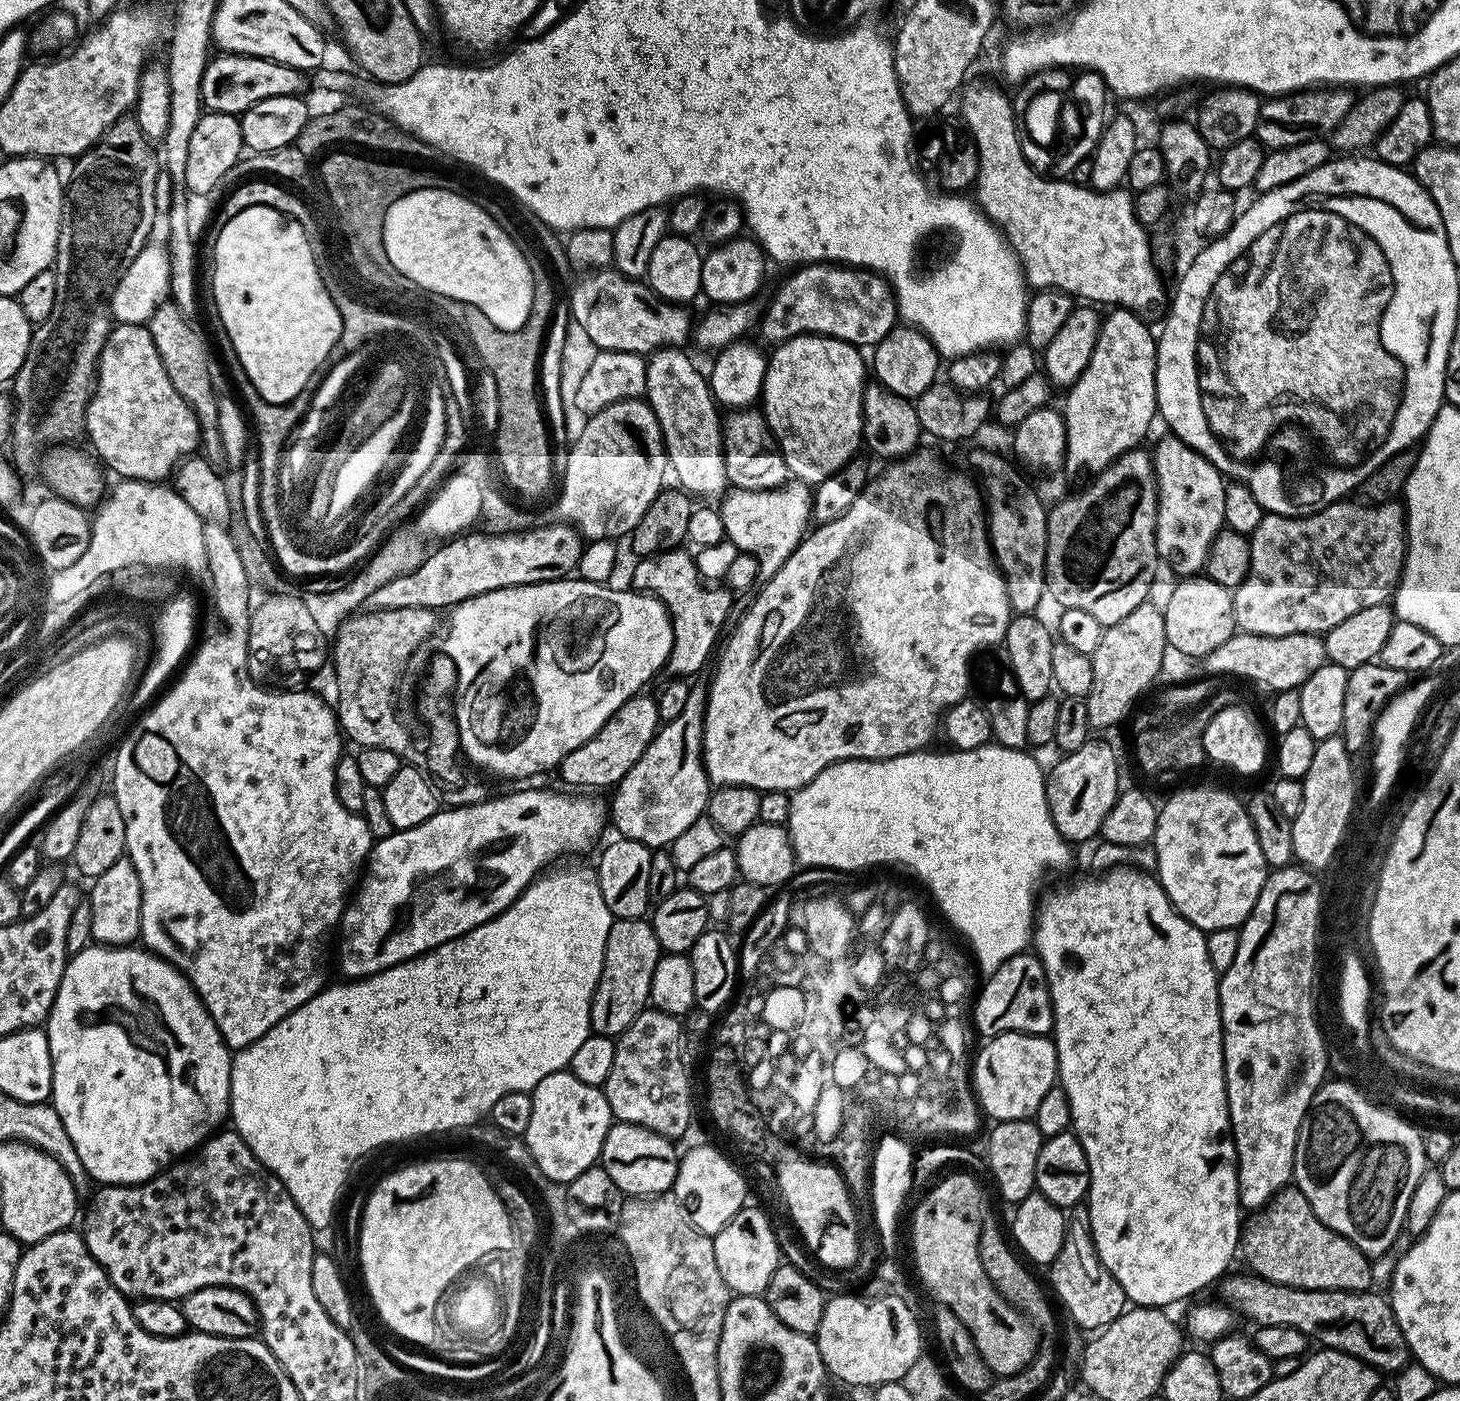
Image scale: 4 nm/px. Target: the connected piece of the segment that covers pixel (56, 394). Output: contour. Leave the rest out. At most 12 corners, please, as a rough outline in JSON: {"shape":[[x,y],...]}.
{"shape":[[121,116],[66,180],[58,298],[14,381],[21,473],[86,432],[109,300],[156,224]]}

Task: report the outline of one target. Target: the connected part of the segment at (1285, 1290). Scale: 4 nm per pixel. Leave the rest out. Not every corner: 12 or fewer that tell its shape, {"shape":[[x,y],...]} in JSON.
{"shape":[[1225,1275],[1253,1325],[1297,1328],[1384,1374],[1410,1363],[1387,1295]]}

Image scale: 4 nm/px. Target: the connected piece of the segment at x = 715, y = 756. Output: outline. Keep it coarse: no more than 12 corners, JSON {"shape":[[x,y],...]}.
{"shape":[[917,450],[813,527],[707,685],[713,785],[927,749],[1014,613]]}

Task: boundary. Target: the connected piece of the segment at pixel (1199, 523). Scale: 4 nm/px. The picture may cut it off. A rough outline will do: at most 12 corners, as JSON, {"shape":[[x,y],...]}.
{"shape":[[1165,434],[1156,471],[1156,555],[1207,565],[1225,527],[1222,473]]}

